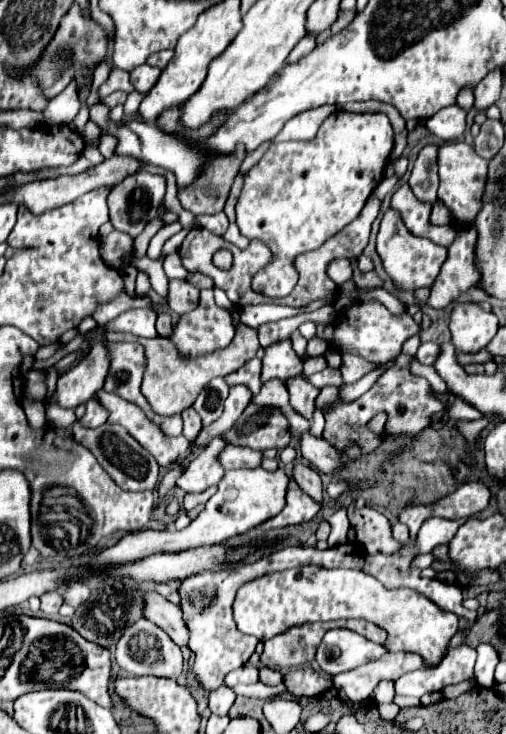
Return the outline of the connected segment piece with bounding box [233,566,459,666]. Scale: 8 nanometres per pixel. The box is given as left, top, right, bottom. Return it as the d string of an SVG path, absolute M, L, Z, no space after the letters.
M301 566L301 568L283 570L283 572L273 572L273 574L267 574L267 576L261 576L257 580L243 584L237 592L237 598L233 604L233 614L235 614L237 628L243 634L255 636L257 640L269 640L275 634L295 626L295 624L303 624L303 622L329 622L329 620L337 620L337 618L363 618L363 620L375 622L387 630L389 638L387 638L385 646L389 648L389 652L397 652L397 650L417 652L431 666L441 662L451 636L459 630L459 616L457 614L437 610L437 606L431 600L427 600L425 596L421 596L417 590L411 590L411 588L387 590L377 578L373 578L365 572L345 570L345 568L327 570L321 566Z

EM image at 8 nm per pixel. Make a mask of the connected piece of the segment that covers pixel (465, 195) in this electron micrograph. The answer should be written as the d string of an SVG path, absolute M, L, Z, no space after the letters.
M447 142L439 148L439 200L451 210L457 224L469 226L481 208L481 196L487 180L487 160L481 158L473 146L465 142Z

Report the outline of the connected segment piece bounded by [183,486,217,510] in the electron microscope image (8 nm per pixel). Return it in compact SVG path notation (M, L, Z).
M211 486L201 494L185 494L185 504L183 504L185 510L193 510L197 504L205 504L215 492L217 492L217 486Z

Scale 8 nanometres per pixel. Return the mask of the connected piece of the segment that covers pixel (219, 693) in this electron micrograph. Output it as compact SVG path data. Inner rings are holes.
M219 686L209 694L209 708L217 716L227 716L235 702L235 692L229 686Z

